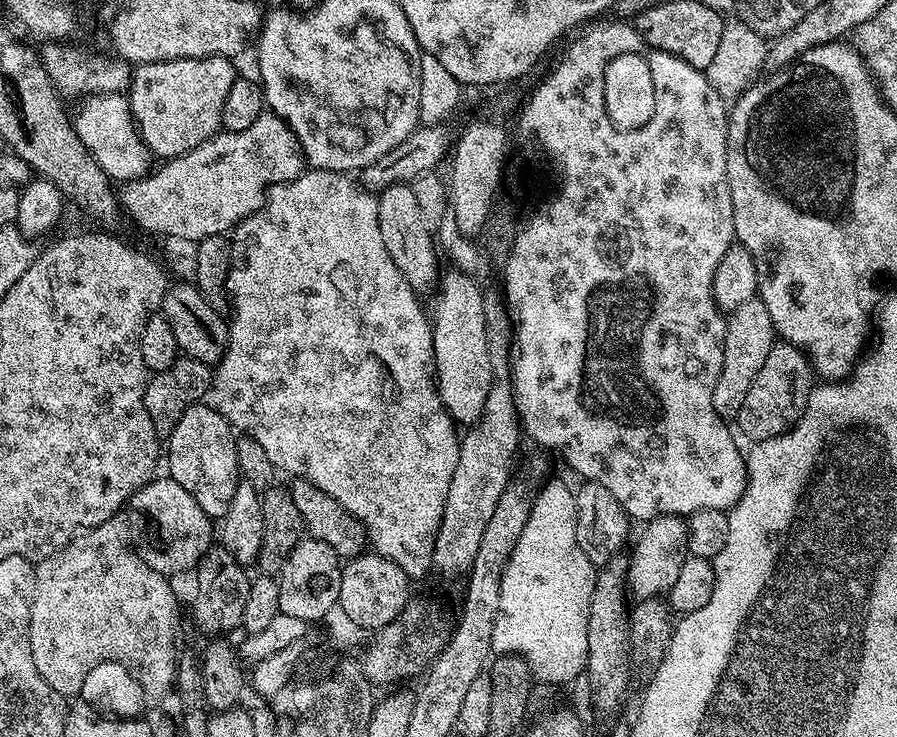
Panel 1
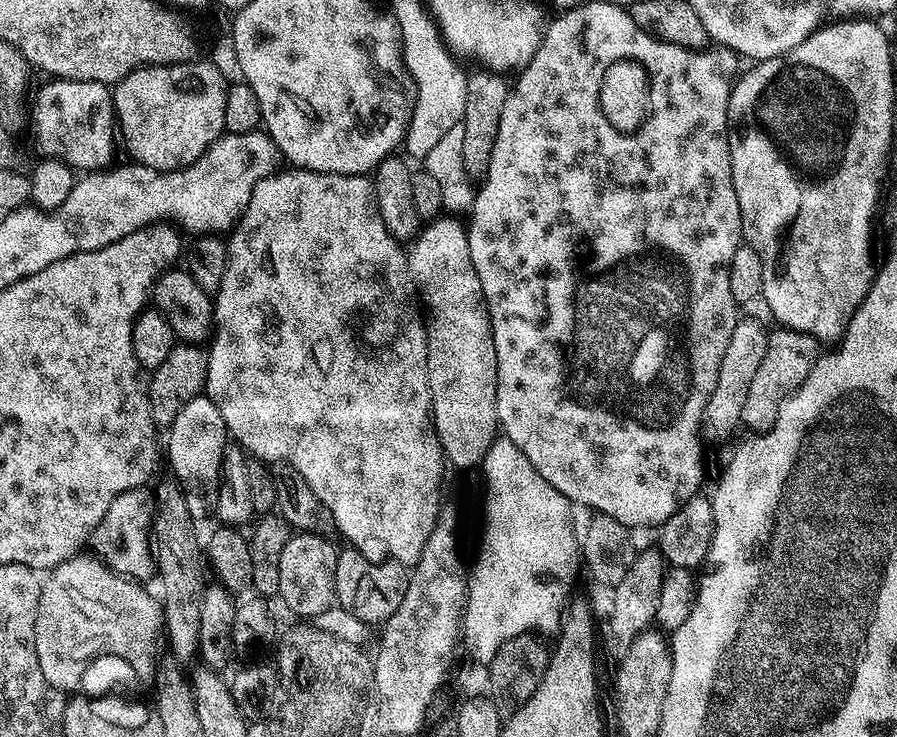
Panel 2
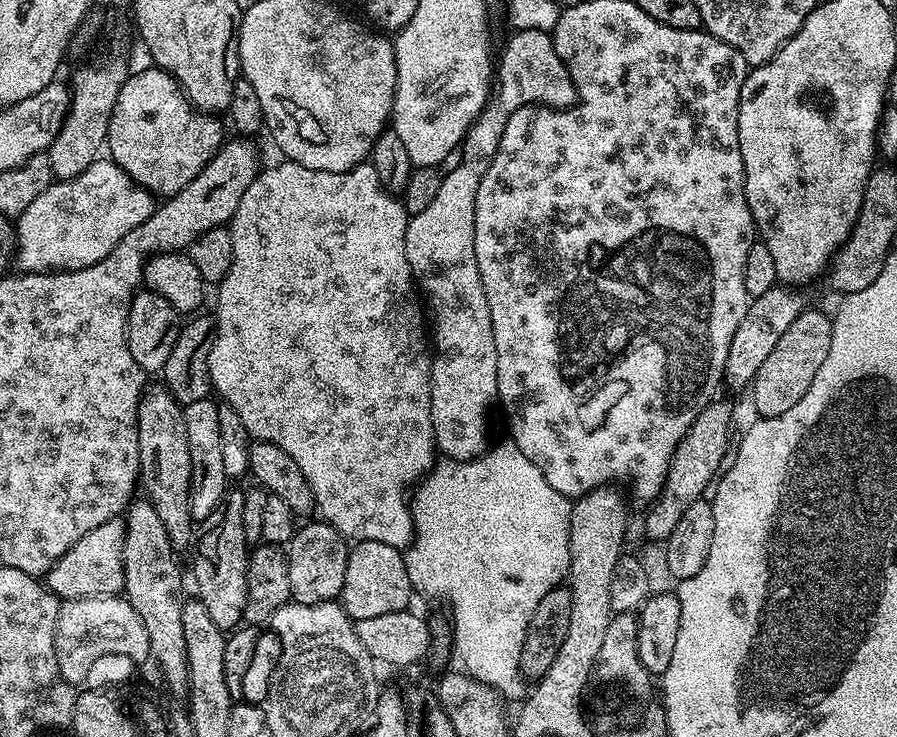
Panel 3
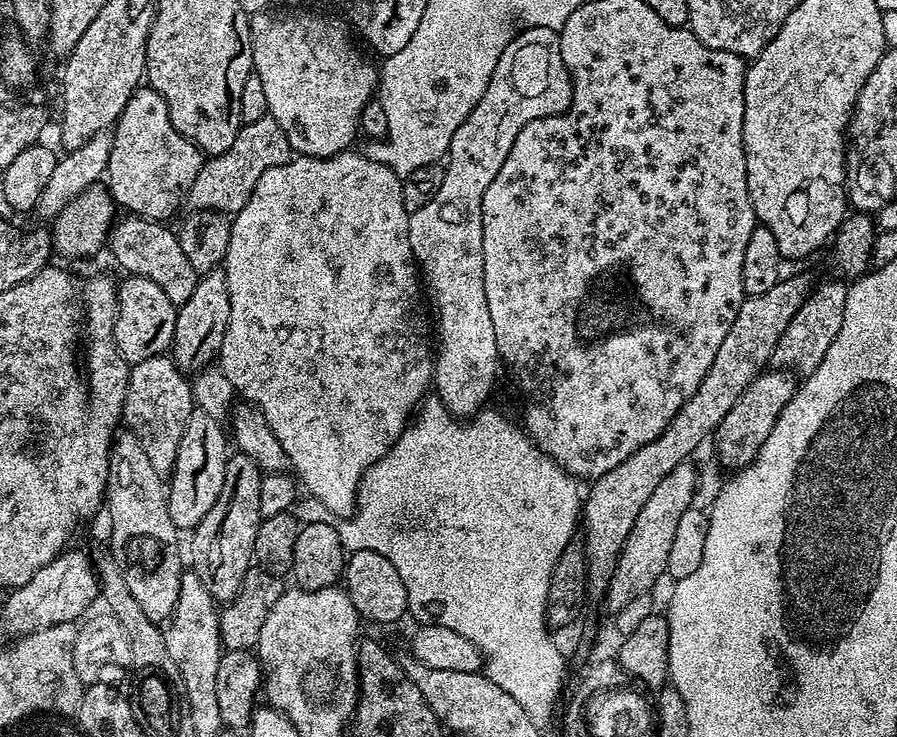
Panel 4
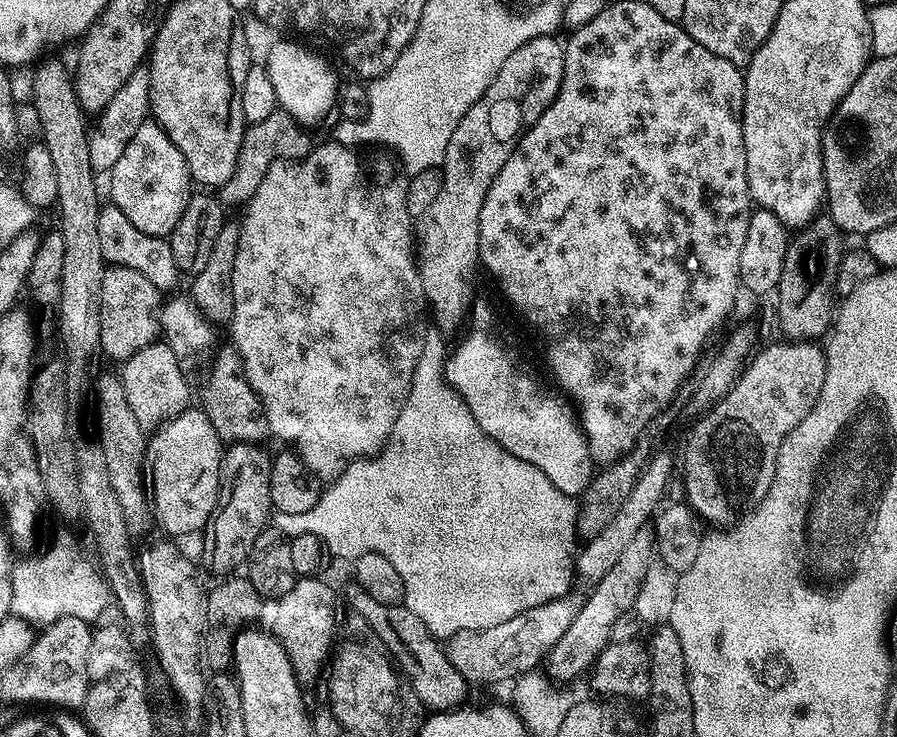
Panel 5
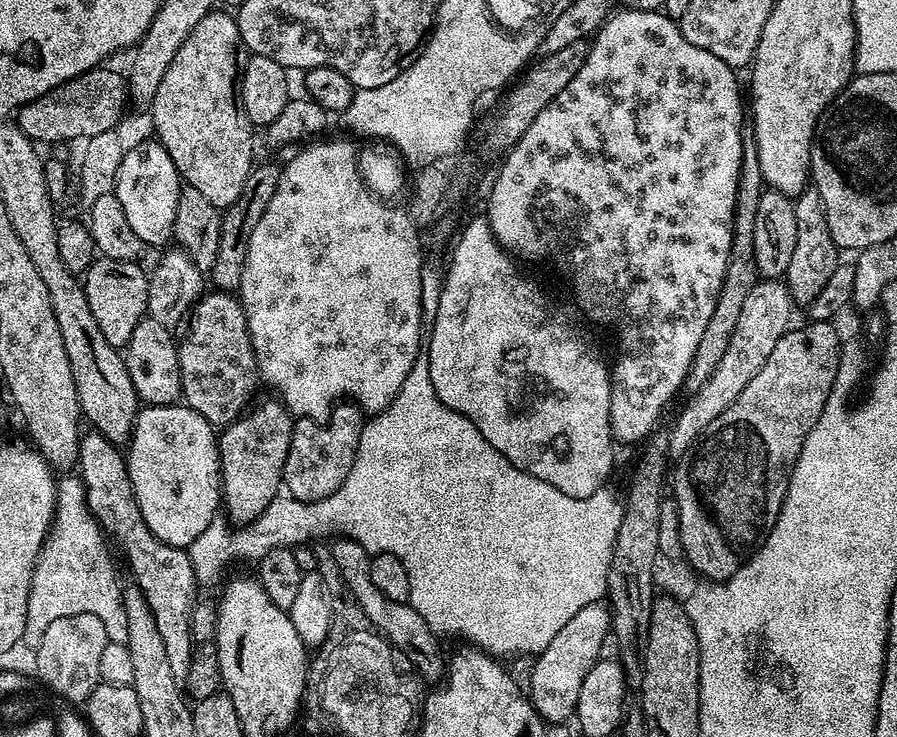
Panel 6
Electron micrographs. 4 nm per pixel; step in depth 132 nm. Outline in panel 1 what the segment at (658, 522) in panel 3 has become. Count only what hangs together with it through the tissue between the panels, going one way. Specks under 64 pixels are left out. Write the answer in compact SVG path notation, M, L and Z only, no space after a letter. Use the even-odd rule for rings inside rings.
M753 298L750 302L742 302L738 310L727 313L724 326L724 357L722 358L722 370L716 380L714 398L714 410L719 416L725 418L735 417L736 411L746 402L746 390L758 378L758 370L762 370L762 362L766 362L766 354L770 354L773 344L778 337L770 310L759 300Z

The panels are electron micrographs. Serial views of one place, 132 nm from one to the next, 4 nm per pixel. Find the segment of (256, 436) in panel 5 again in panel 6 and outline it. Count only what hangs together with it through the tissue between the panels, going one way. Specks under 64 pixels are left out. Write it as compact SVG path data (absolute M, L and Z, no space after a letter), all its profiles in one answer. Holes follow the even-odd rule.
M205 291L193 306L183 332L184 340L182 336L178 344L183 403L194 409L197 417L205 420L205 425L223 430L244 415L253 403L256 380L258 384L256 355L250 342L244 307L233 293Z

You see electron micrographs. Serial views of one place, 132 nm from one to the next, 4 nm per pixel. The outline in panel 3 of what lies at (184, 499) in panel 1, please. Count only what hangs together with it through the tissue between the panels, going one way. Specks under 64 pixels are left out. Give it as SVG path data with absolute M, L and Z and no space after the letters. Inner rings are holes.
M108 520L90 530L66 554L62 554L46 573L46 588L61 601L78 600L82 596L114 596L124 590L124 521Z

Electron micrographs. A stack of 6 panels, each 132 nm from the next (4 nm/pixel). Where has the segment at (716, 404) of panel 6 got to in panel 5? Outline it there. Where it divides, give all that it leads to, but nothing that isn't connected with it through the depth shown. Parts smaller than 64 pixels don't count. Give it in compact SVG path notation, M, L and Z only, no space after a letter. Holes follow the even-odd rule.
M657 451L648 461L647 466L640 477L636 479L634 490L630 490L630 498L618 506L618 514L606 522L606 530L602 530L593 540L587 541L575 553L574 572L578 577L578 588L580 584L581 592L570 590L566 595L558 600L551 600L542 606L534 606L498 626L490 626L482 630L462 630L447 637L443 645L444 652L450 658L450 666L462 674L462 678L468 681L469 685L476 684L500 684L503 680L509 682L531 673L533 670L545 663L548 651L566 634L570 622L578 618L578 610L582 610L585 594L593 592L610 574L614 562L618 562L618 557L625 552L626 546L645 527L648 519L657 515L661 507L660 499L664 496L664 491L668 488L668 483L672 480L672 456L668 452Z

